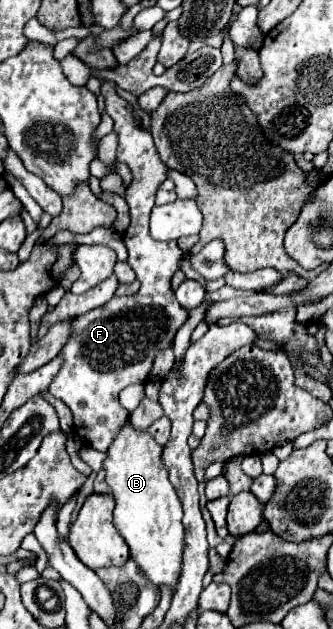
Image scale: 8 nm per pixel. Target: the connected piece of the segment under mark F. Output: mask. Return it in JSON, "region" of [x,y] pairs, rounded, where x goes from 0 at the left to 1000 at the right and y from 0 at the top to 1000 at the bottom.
{"region":[[[312,129],[300,148],[306,148],[306,154],[318,161],[318,180],[342,192],[342,211],[354,215],[354,256],[378,259],[390,266],[390,275],[396,275],[396,288],[378,297],[378,320],[390,326],[390,358],[372,367],[366,380],[372,380],[372,390],[384,396],[384,418],[402,428],[408,440],[420,444],[420,459],[414,459],[414,466],[402,466],[390,472],[342,472],[318,485],[306,485],[294,491],[276,491],[258,501],[240,501],[240,504],[210,510],[210,523],[216,523],[210,536],[204,536],[192,555],[180,558],[186,583],[162,596],[156,612],[150,612],[144,622],[162,631],[186,634],[216,650],[228,695],[246,698],[252,704],[264,704],[270,711],[294,714],[294,717],[318,717],[324,707],[342,701],[342,695],[360,688],[360,682],[378,676],[384,660],[390,660],[354,638],[360,622],[390,615],[390,612],[408,612],[408,609],[432,612],[450,603],[450,590],[456,590],[468,561],[486,558],[486,555],[517,552],[529,526],[565,510],[565,494],[535,485],[535,479],[523,472],[523,466],[517,466],[517,456],[511,456],[517,437],[529,431],[541,431],[541,421],[547,421],[553,412],[577,418],[577,424],[619,445],[646,445],[676,439],[688,426],[673,420],[670,409],[661,418],[631,418],[607,412],[601,401],[592,405],[574,405],[568,401],[547,399],[529,383],[480,386],[480,383],[462,383],[450,377],[450,370],[444,370],[444,345],[450,345],[450,335],[462,329],[468,300],[498,285],[498,262],[480,256],[480,250],[468,243],[456,215],[402,196],[396,167],[348,148],[348,132]]]}

